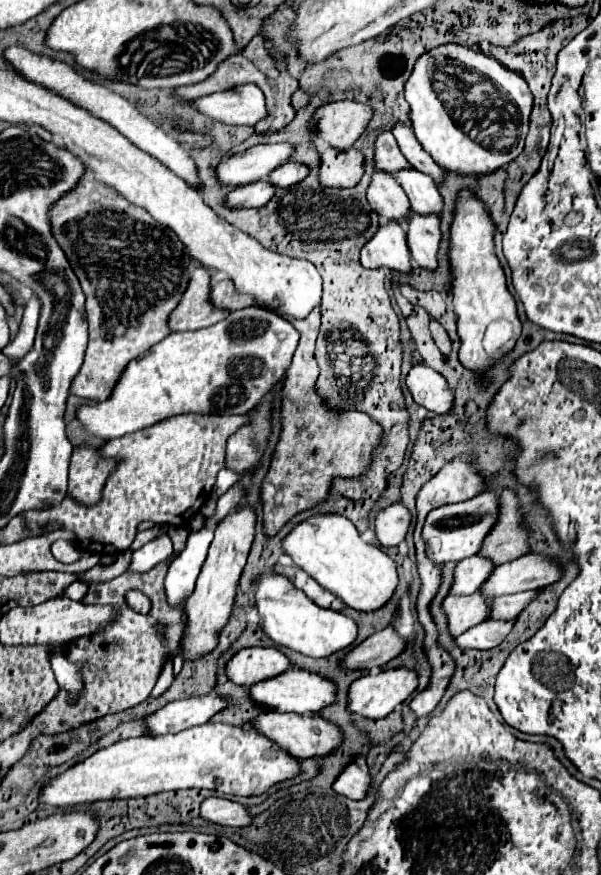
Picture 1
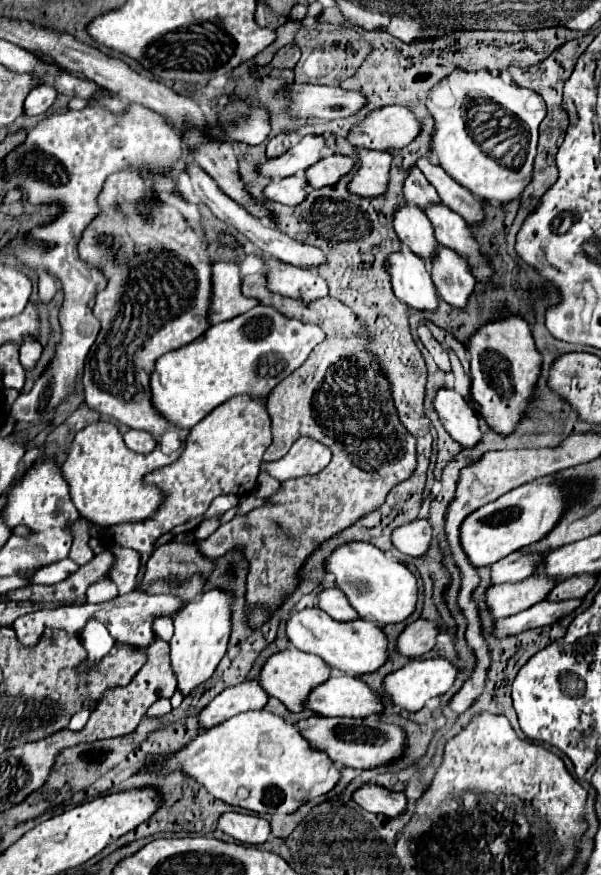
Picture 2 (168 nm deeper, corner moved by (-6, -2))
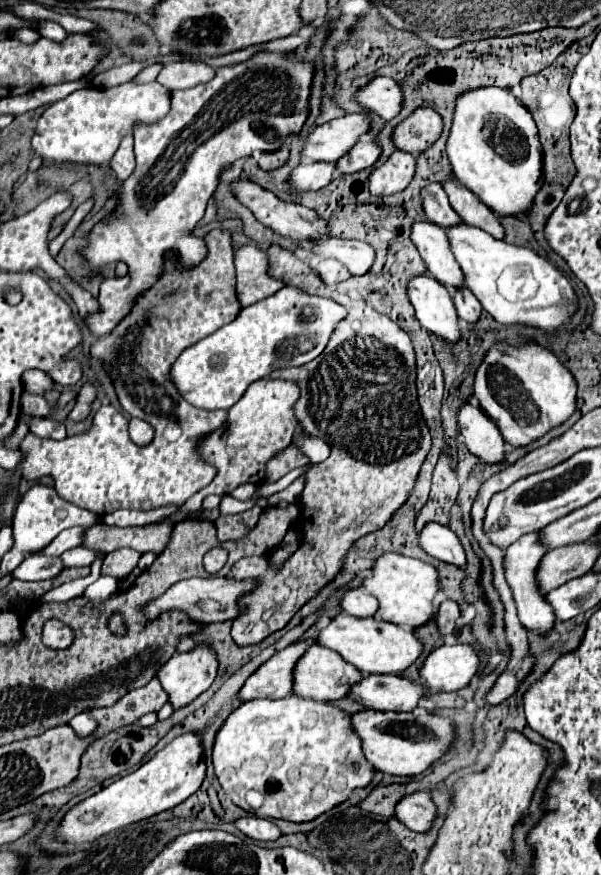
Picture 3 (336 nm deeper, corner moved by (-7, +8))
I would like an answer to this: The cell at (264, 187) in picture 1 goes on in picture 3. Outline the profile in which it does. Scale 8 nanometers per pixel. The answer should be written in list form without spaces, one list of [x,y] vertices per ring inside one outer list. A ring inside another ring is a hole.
[[[313,162],[301,164],[293,170],[291,184],[297,190],[321,190],[337,176],[335,162]]]

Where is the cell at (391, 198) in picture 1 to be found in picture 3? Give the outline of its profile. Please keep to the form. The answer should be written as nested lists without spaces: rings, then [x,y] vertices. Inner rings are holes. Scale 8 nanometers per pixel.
[[[417,222],[411,230],[411,240],[415,242],[429,274],[443,286],[451,290],[459,290],[465,286],[463,270],[459,268],[449,238],[443,228],[431,222]]]

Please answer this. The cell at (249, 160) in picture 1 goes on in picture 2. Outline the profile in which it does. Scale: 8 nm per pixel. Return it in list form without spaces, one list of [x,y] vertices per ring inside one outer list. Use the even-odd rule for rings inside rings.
[[[308,134],[282,156],[276,156],[266,160],[264,164],[258,164],[256,172],[270,180],[304,172],[306,168],[310,168],[314,162],[322,158],[322,148],[324,148],[324,138],[316,134]]]

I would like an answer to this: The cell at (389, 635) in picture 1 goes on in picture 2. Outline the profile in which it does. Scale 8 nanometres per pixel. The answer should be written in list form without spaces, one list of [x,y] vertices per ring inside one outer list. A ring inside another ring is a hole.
[[[416,620],[400,632],[400,636],[394,642],[394,650],[404,658],[414,660],[434,648],[436,634],[438,634],[438,628],[434,622]]]

